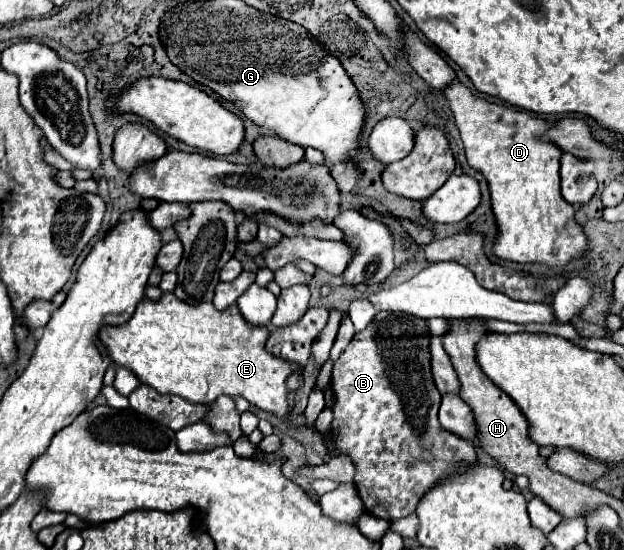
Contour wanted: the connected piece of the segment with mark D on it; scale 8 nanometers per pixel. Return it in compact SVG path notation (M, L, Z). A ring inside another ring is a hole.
M451 81L441 93L445 95L449 109L453 111L457 129L461 129L467 163L473 169L481 171L489 183L491 209L493 209L495 225L497 225L497 237L491 247L491 253L503 261L539 263L539 265L547 265L547 267L565 267L567 263L583 257L589 249L587 235L583 233L583 227L577 225L577 221L575 221L575 207L571 203L563 201L563 197L559 193L561 151L555 145L543 143L539 139L543 135L543 131L549 129L551 123L543 121L541 117L535 117L533 113L479 99L459 81Z

